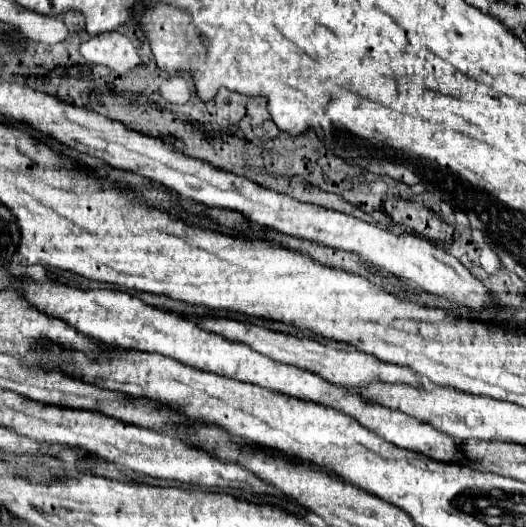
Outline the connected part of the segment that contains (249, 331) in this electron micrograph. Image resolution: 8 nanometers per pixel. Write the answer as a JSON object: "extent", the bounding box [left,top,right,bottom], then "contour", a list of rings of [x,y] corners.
{"extent":[198,317,424,389],"contour":[[[204,317],[198,321],[204,329],[214,331],[224,335],[226,339],[232,341],[240,341],[250,345],[254,351],[274,359],[274,361],[282,361],[282,363],[290,363],[296,367],[302,367],[306,371],[312,371],[316,375],[320,375],[322,379],[354,389],[354,387],[364,387],[366,383],[370,383],[370,379],[382,379],[382,383],[406,383],[410,387],[424,387],[422,381],[418,379],[418,375],[414,371],[410,371],[408,367],[398,367],[392,363],[384,363],[374,359],[372,355],[366,355],[362,351],[356,351],[352,347],[344,347],[344,345],[320,345],[314,339],[298,339],[292,335],[284,335],[284,333],[276,333],[276,331],[268,331],[264,327],[254,327],[242,321],[234,321],[234,319],[216,319],[216,317]]]}

